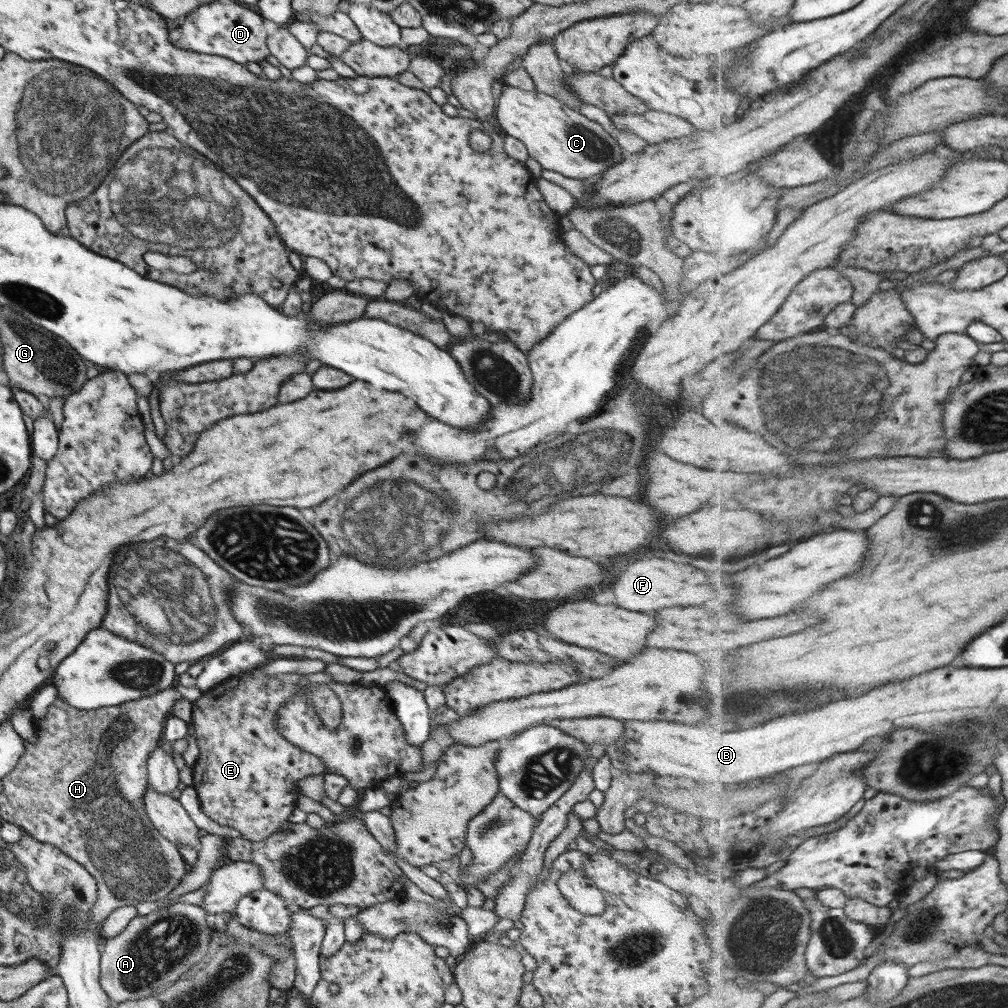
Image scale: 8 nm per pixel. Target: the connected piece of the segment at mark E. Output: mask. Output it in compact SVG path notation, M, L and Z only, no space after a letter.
M264 666L256 667L239 676L226 680L213 688L203 698L192 704L192 724L195 730L195 740L199 746L199 757L193 769L194 784L197 796L200 799L204 814L220 826L235 828L242 834L242 838L249 841L259 841L274 834L281 826L288 822L290 814L297 808L296 798L298 781L313 775L324 775L327 772L326 763L317 756L304 752L294 746L281 735L278 728L278 709L291 700L298 687L306 687L310 694L307 696L310 705L314 707L320 721L330 730L336 730L342 723L341 700L326 684L311 684L304 678L304 674L266 674Z

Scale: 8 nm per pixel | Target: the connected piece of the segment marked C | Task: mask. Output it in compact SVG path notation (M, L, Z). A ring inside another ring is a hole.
M505 85L498 102L495 105L493 122L503 135L514 136L524 143L530 157L538 162L543 170L552 170L567 178L585 181L585 179L608 171L623 160L621 146L615 136L612 136L601 124L582 116L570 106L549 94L538 90L524 91L514 86Z

